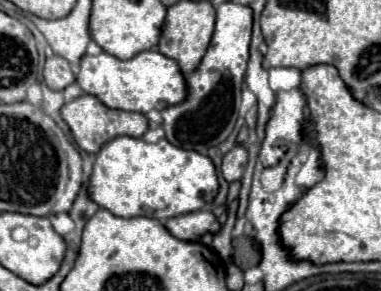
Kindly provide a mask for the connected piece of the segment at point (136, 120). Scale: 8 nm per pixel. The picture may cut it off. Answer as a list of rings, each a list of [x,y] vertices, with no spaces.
[[[83,94],[79,98],[75,98],[73,102],[65,104],[61,108],[61,116],[67,122],[67,126],[71,128],[73,140],[77,142],[77,146],[89,154],[95,154],[105,142],[109,142],[111,138],[117,136],[133,136],[139,138],[147,132],[147,118],[139,112],[125,112],[125,110],[111,110],[107,106],[103,106],[95,96],[91,94]]]

